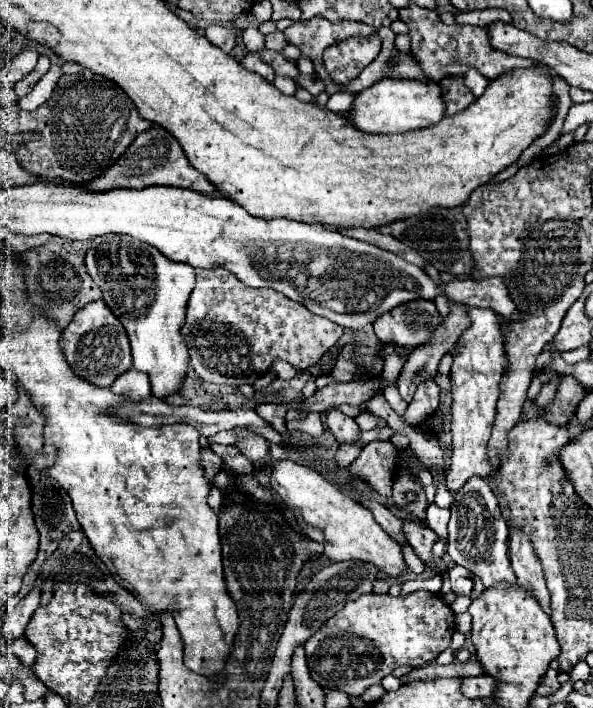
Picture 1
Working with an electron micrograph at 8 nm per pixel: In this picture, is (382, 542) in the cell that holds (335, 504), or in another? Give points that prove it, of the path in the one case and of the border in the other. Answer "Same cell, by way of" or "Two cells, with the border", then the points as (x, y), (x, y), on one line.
Same cell, by way of (361, 520)

